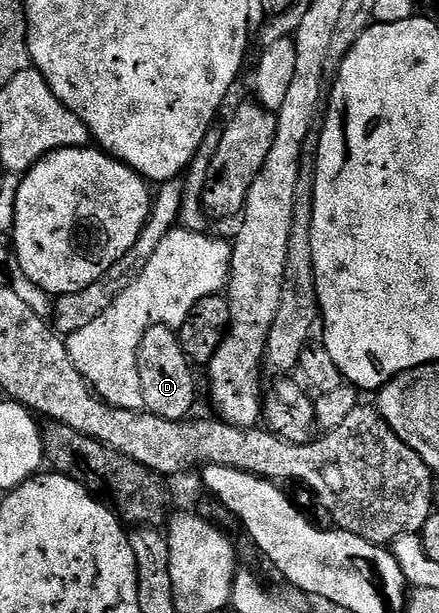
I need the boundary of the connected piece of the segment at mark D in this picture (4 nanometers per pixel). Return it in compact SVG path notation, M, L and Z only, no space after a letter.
M150 326L139 347L141 396L148 414L165 420L182 422L195 406L195 374L193 363L179 343L178 333L170 326Z

